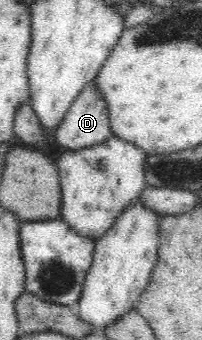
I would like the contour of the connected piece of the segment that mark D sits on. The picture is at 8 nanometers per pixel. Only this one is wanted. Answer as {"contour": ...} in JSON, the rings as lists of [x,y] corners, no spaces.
{"contour":[[[90,82],[72,102],[62,123],[53,133],[58,147],[68,151],[94,147],[112,136],[108,108]]]}

